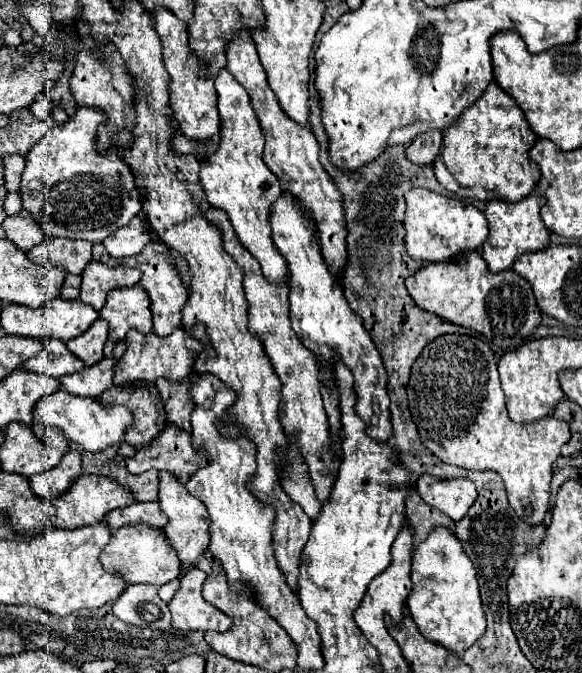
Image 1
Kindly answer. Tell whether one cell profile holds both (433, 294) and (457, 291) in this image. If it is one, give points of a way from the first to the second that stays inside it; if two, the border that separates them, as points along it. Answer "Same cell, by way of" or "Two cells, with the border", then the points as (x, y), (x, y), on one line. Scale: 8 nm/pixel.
Same cell, by way of (444, 296)

